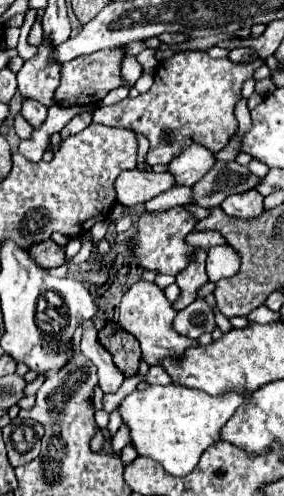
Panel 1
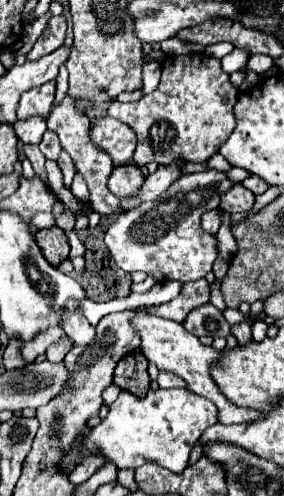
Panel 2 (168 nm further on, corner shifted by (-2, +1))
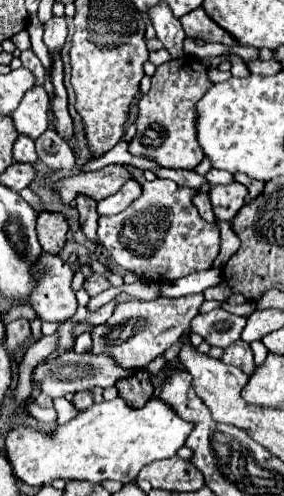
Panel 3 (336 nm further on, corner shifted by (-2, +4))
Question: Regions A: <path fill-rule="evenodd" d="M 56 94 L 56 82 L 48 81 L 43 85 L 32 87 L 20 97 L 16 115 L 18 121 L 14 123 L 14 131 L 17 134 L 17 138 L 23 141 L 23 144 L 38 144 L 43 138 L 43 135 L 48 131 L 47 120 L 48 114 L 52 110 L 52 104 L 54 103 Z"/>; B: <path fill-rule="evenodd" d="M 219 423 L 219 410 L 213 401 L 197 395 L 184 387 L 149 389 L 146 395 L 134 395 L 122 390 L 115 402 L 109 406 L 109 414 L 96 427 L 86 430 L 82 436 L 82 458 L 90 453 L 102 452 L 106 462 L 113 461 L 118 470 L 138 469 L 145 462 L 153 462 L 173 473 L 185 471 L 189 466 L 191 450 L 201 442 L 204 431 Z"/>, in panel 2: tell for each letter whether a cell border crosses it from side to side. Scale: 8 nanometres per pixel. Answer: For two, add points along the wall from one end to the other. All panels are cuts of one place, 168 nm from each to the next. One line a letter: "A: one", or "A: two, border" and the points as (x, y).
A: two, border (47, 116), (32, 115), (18, 120)
B: one

